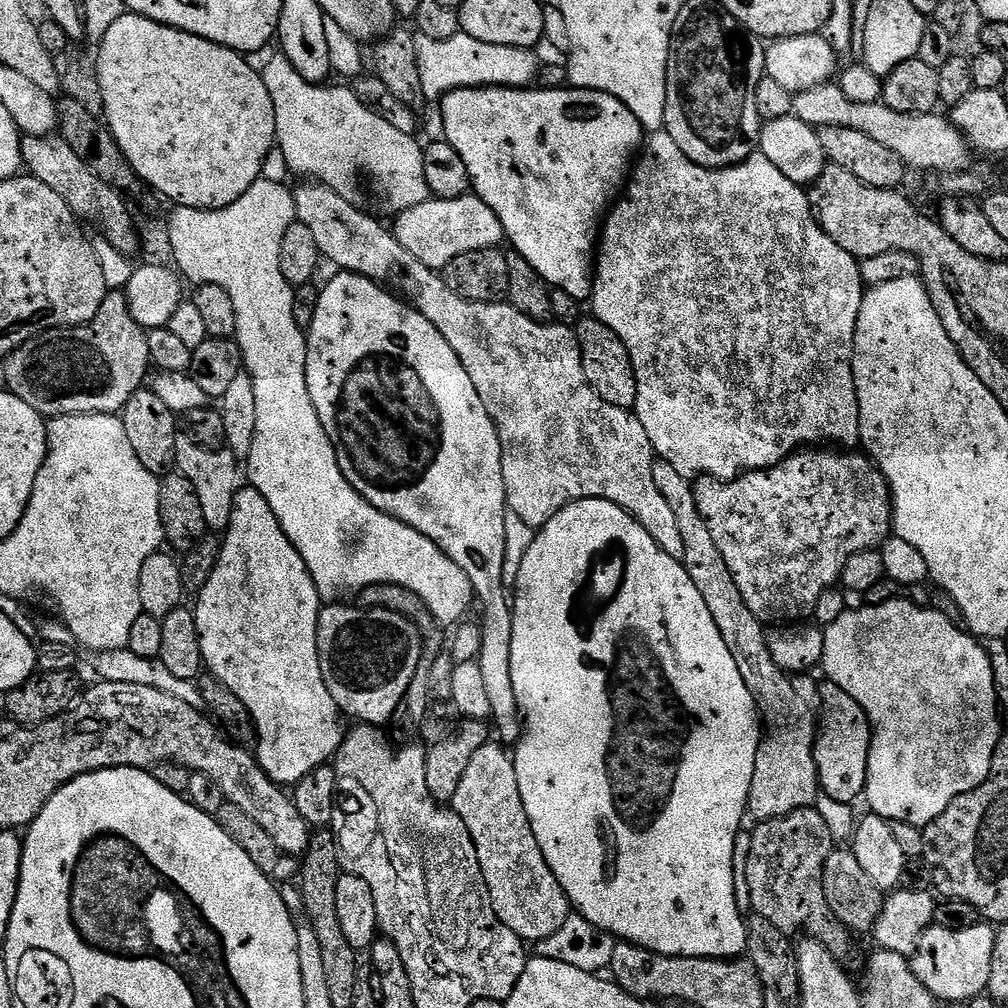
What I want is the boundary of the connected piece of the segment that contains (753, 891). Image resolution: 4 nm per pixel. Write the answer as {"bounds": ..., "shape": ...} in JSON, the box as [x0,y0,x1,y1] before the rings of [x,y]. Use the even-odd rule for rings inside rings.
{"bounds":[746,806,850,953],"shape":[[[815,806],[794,810],[776,820],[761,820],[751,829],[751,849],[746,865],[746,883],[749,887],[751,911],[755,915],[766,918],[766,922],[774,922],[778,930],[795,934],[805,928],[811,939],[819,940],[832,949],[833,953],[840,951],[848,944],[850,933],[839,920],[835,919],[826,902],[824,889],[824,867],[826,858],[834,850],[834,841],[822,814]]]}

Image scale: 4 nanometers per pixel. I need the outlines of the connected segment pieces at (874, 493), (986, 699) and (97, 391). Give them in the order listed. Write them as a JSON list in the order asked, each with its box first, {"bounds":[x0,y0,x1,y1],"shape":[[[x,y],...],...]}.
[{"bounds":[694,450,892,622],"shape":[[[797,450],[781,464],[757,472],[745,472],[727,482],[712,476],[702,476],[695,481],[694,498],[698,502],[698,514],[702,514],[706,526],[710,526],[714,546],[718,546],[726,566],[730,566],[730,574],[734,574],[734,582],[738,582],[738,590],[742,590],[742,598],[746,598],[746,606],[750,606],[750,614],[754,614],[761,622],[800,622],[811,617],[815,613],[818,598],[822,598],[825,590],[839,581],[846,558],[859,552],[879,549],[892,532],[892,491],[879,468],[860,450]]]},{"bounds":[822,600,1002,830],"shape":[[[891,600],[885,604],[869,604],[862,609],[852,611],[845,610],[838,618],[838,622],[827,625],[823,629],[824,634],[824,658],[822,661],[823,675],[829,680],[833,680],[868,716],[868,721],[872,727],[872,745],[870,746],[870,758],[868,759],[868,769],[866,770],[866,786],[864,787],[863,799],[868,800],[871,815],[881,816],[883,820],[892,824],[906,822],[910,826],[923,830],[927,824],[934,822],[954,798],[982,786],[992,769],[996,747],[1000,741],[1002,725],[1002,713],[996,698],[996,687],[994,686],[994,670],[990,666],[988,649],[977,637],[969,634],[959,623],[955,624],[948,616],[936,612],[935,607],[920,608],[916,604],[911,604],[908,600]]]},{"bounds":[2,291,150,418],"shape":[[[109,291],[102,302],[98,314],[89,324],[80,324],[77,328],[51,328],[49,332],[39,332],[32,336],[22,346],[8,353],[3,361],[2,372],[6,376],[7,391],[13,392],[22,402],[34,406],[46,418],[58,416],[81,416],[97,412],[98,414],[123,413],[126,402],[134,398],[134,394],[145,387],[149,379],[150,346],[148,332],[138,326],[134,314],[130,314],[127,295],[123,291]]]}]

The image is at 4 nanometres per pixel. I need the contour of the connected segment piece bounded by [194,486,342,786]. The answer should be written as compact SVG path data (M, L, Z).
M256 488L236 489L234 510L222 533L216 569L195 600L204 667L228 687L248 711L251 727L256 727L256 736L260 739L254 747L254 755L264 773L275 784L294 786L306 778L310 770L329 763L340 748L342 713L334 698L330 698L318 658L318 618L322 601L306 562L302 562L302 554L294 550L294 542L286 538L286 530L282 530L282 522L274 518L270 502L266 502Z

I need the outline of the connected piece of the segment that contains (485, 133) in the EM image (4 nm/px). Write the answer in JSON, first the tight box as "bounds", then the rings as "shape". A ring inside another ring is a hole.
{"bounds":[439,86,646,302],"shape":[[[485,86],[483,88],[459,88],[453,92],[447,92],[439,101],[440,120],[444,123],[443,139],[448,141],[454,150],[466,162],[466,170],[470,170],[472,179],[472,192],[480,197],[494,214],[498,214],[498,222],[502,222],[507,243],[538,270],[538,274],[552,288],[562,290],[570,294],[570,298],[584,302],[591,297],[592,282],[594,279],[594,253],[598,248],[598,233],[602,228],[602,221],[606,216],[606,209],[610,202],[617,199],[618,193],[625,187],[630,175],[630,169],[634,164],[634,157],[641,151],[646,139],[643,126],[630,114],[630,110],[621,100],[614,98],[614,94],[606,94],[598,90],[586,90],[565,86],[558,89],[548,89],[541,86],[529,86],[526,88],[505,88],[503,86]]]}

